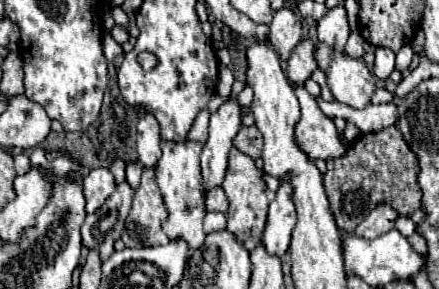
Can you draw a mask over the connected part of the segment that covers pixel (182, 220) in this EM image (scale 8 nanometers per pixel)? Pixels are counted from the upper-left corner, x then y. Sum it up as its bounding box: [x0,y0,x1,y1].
[156,142,206,250]

